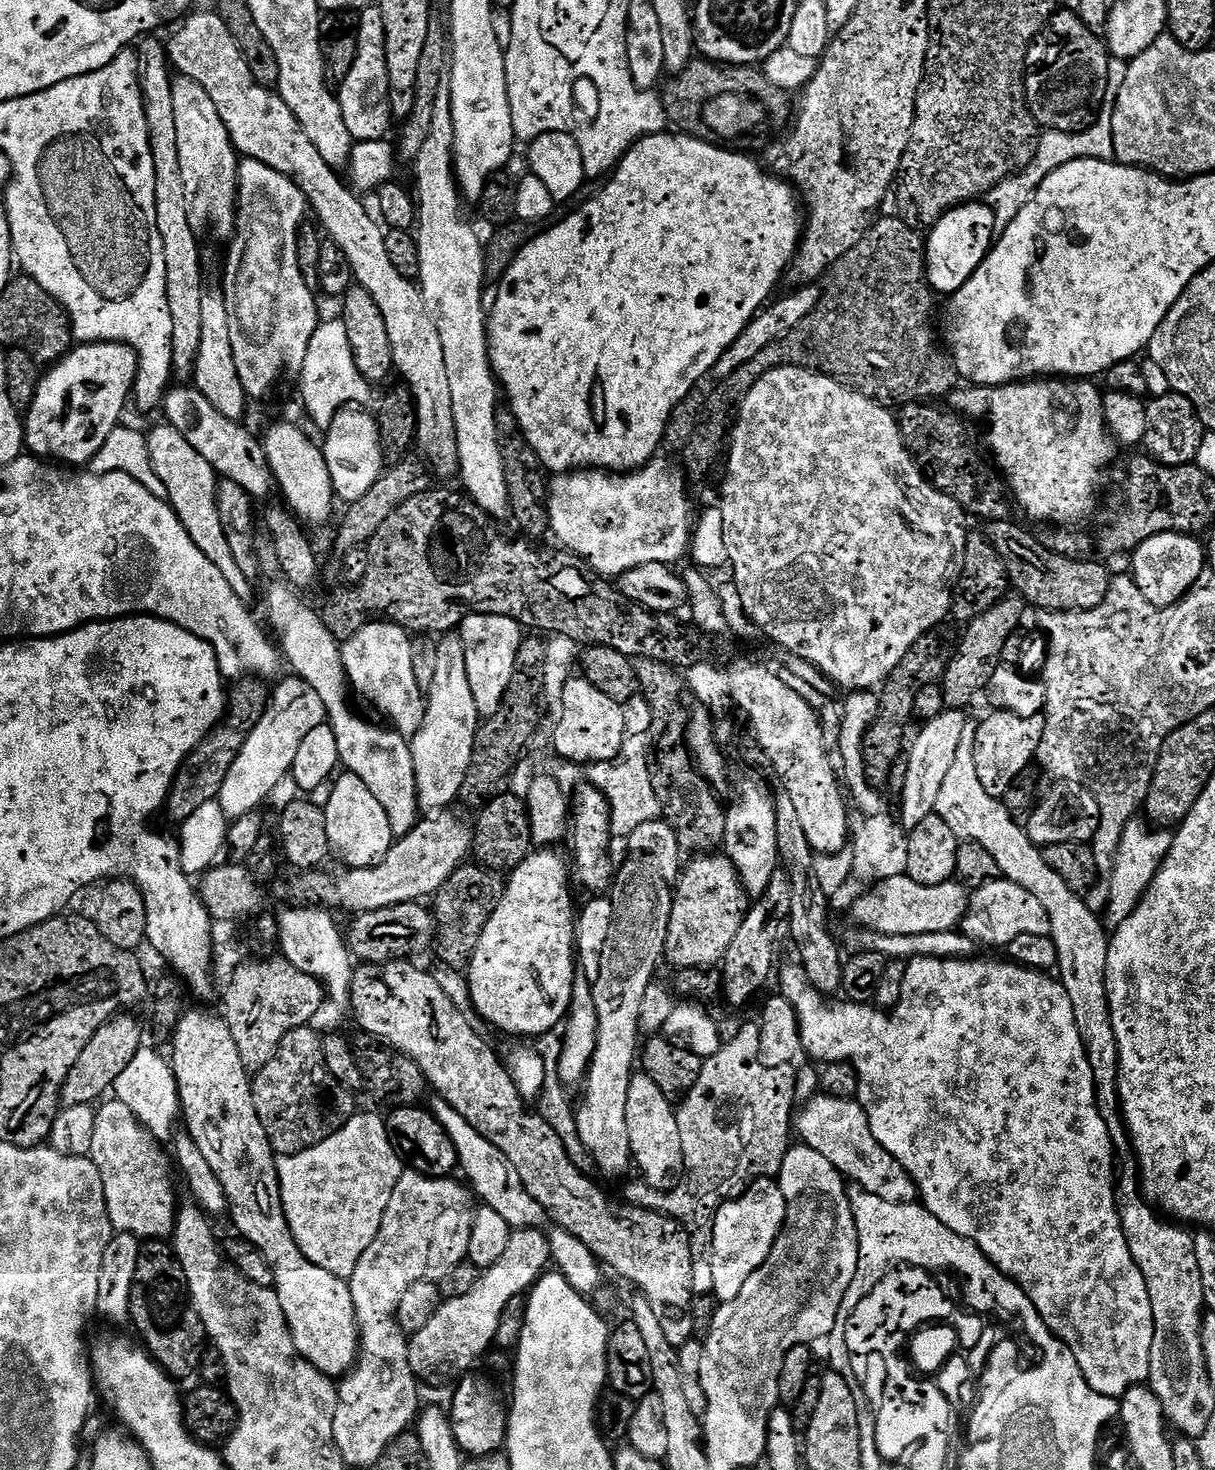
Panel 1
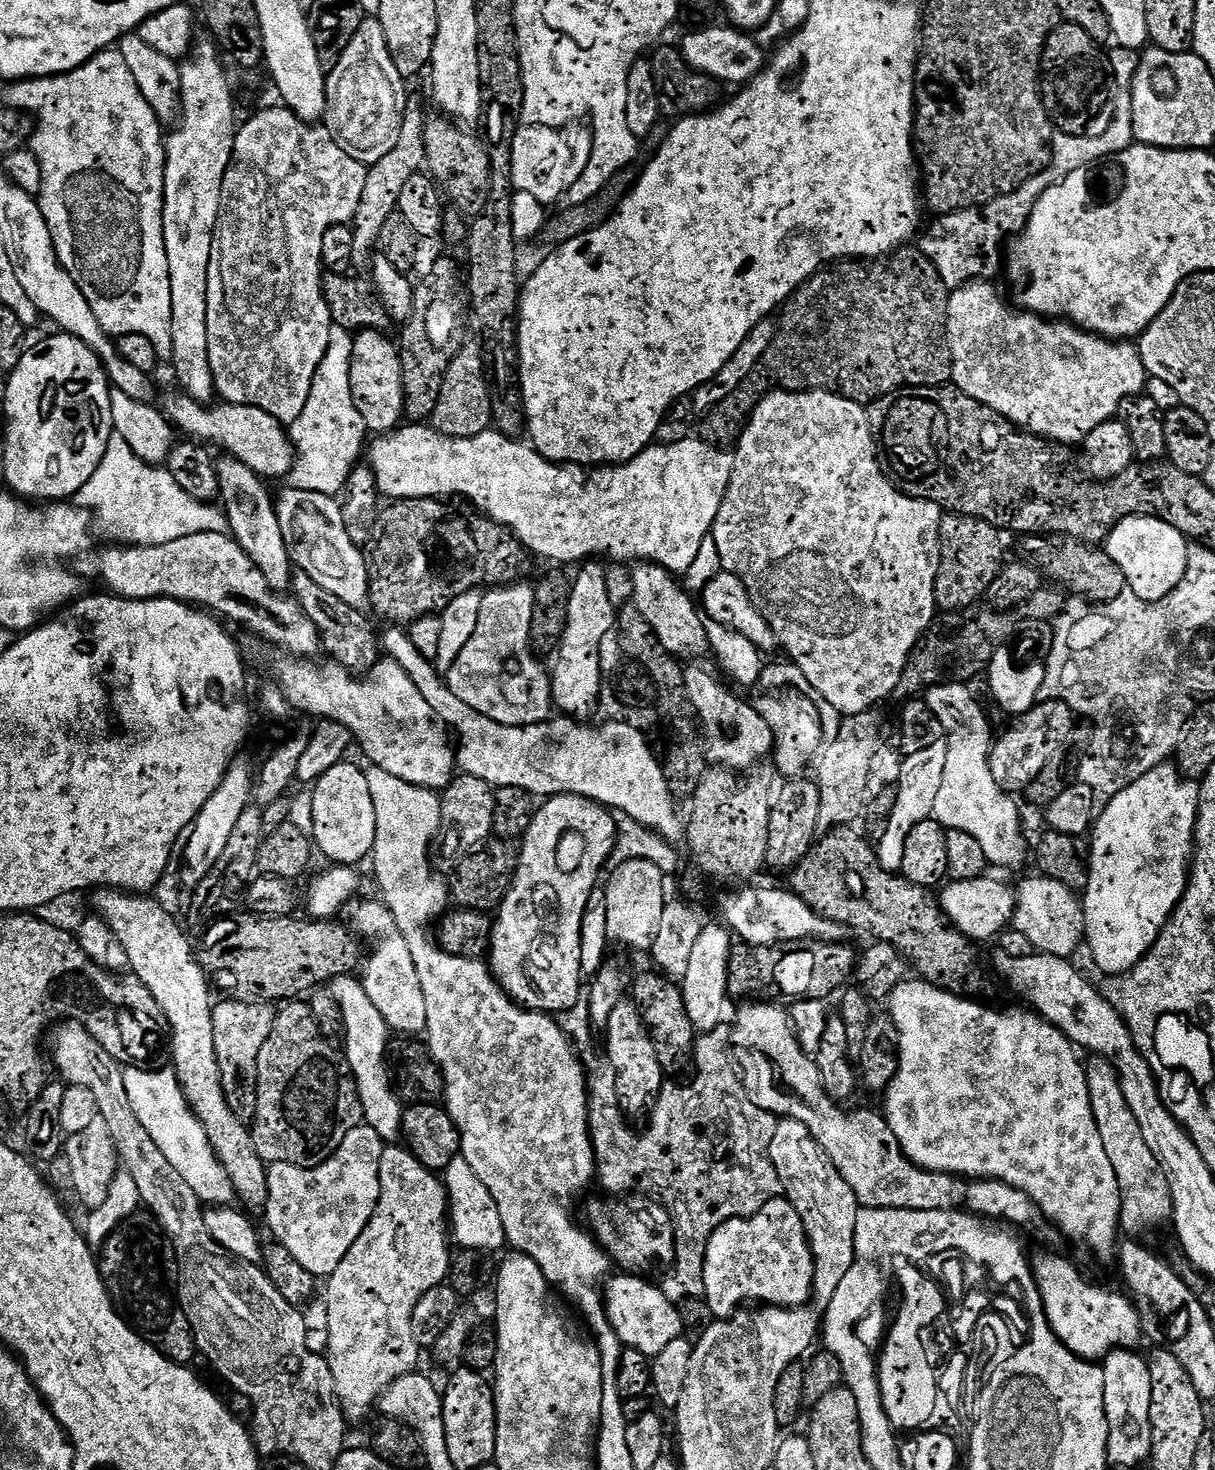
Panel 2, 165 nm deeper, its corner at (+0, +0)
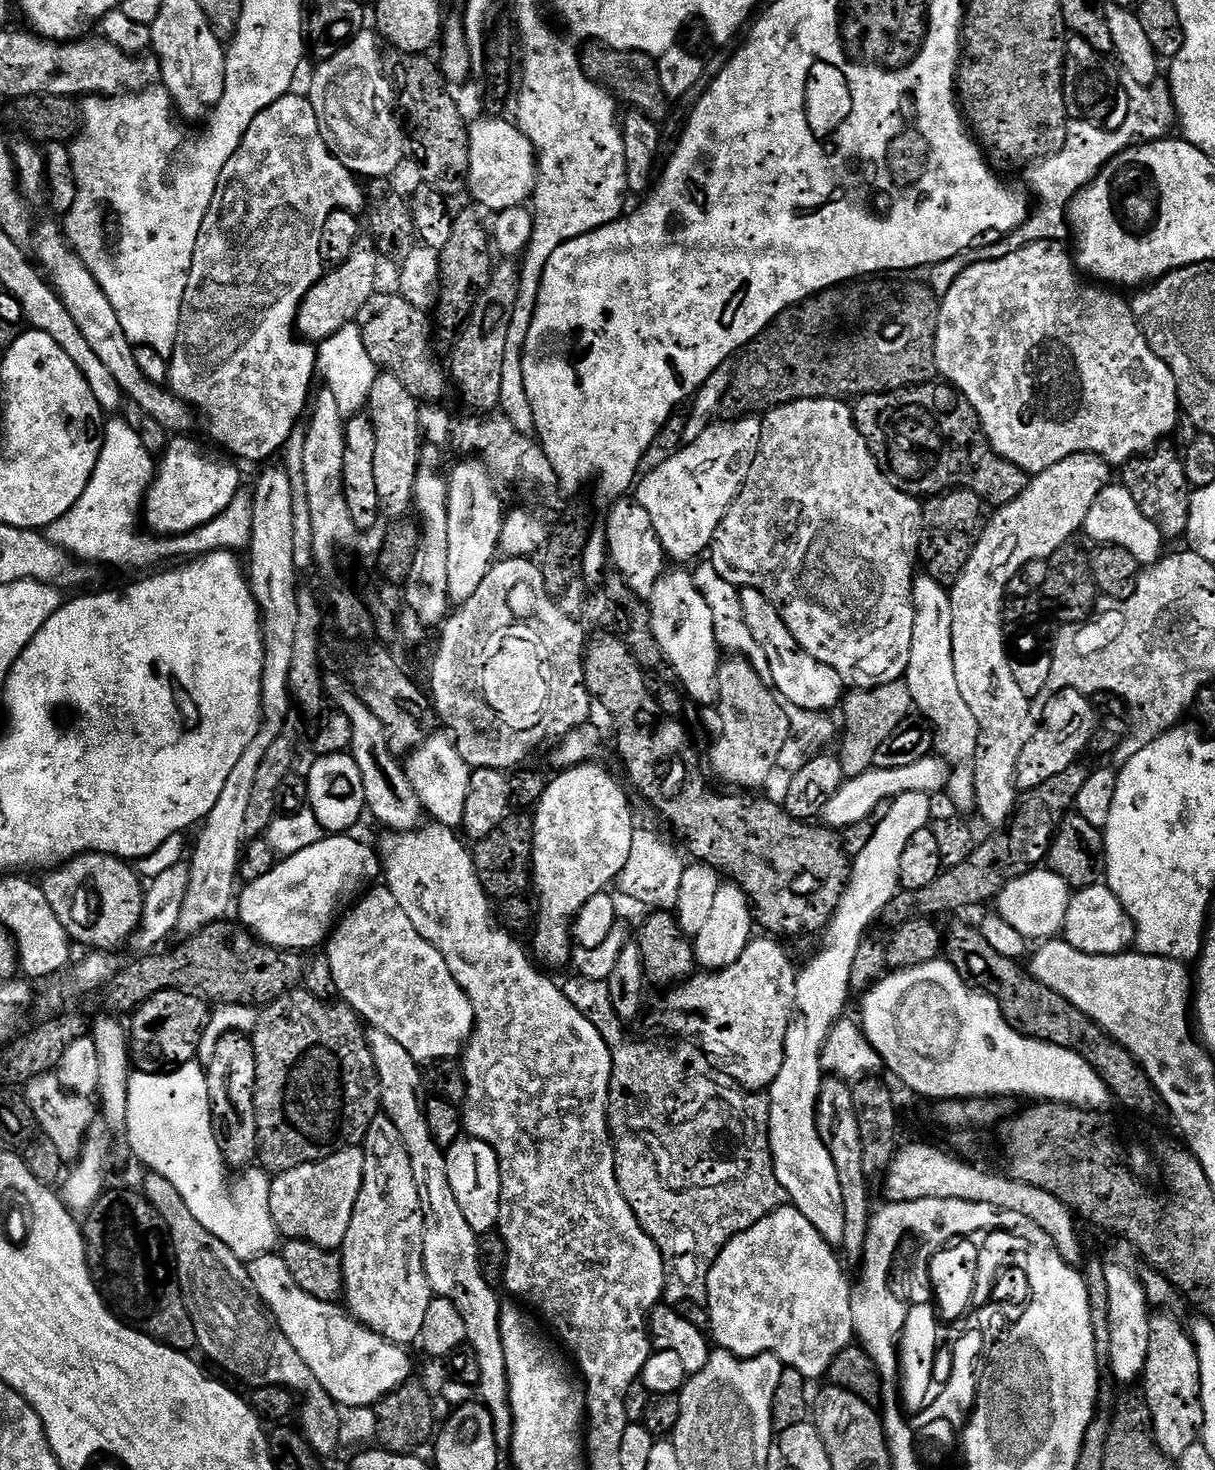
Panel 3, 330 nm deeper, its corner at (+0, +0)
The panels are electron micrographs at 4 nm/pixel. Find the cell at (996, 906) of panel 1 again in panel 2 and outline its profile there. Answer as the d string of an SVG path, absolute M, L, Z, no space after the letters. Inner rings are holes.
M1037 874L1024 880L1020 888L1015 889L1016 913L1012 916L1011 927L1026 934L1034 942L1037 952L1065 958L1075 957L1075 952L1082 948L1084 935L1084 905L1081 897L1073 889L1051 876Z

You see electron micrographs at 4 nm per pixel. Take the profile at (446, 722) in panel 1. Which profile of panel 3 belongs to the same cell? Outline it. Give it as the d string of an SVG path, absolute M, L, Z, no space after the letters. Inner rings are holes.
M464 458L461 464L447 477L449 490L449 598L463 602L474 598L482 578L490 574L500 552L500 535L504 525L506 507L496 493L497 481L483 459Z

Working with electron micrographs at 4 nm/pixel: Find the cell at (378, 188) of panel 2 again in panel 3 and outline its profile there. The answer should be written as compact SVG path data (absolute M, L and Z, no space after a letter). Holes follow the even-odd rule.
M368 238L361 239L344 262L335 265L331 270L325 271L320 281L306 294L306 298L301 302L296 315L295 331L309 342L321 342L330 338L331 335L337 334L338 330L342 330L347 324L353 323L356 315L362 310L362 306L366 306L366 302L370 302L370 298L377 295L376 275L380 272L379 263L381 264L381 261L378 259L373 241Z

